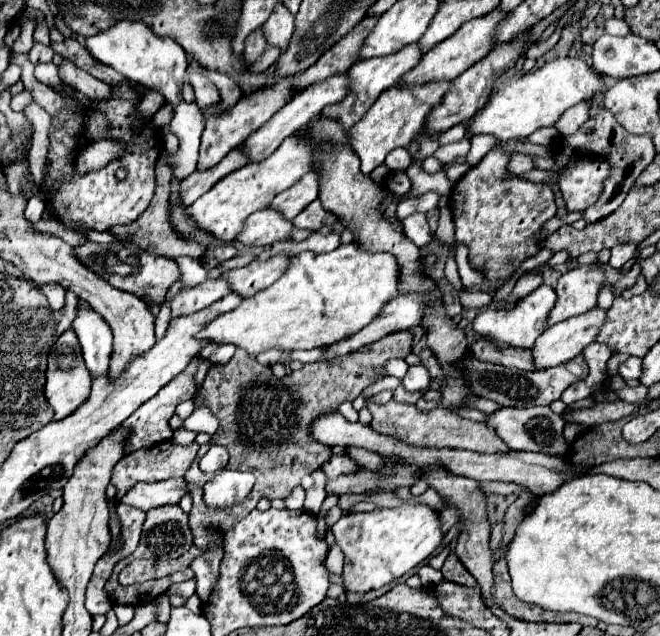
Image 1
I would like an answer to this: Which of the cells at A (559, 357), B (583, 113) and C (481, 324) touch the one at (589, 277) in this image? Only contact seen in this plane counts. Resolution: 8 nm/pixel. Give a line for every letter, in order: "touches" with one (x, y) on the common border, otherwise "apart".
A: touches (572, 316)
B: apart
C: touches (553, 307)

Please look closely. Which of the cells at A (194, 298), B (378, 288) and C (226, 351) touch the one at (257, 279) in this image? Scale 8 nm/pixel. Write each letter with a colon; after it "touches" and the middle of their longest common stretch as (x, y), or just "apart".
A: touches (230, 284)
B: touches (274, 282)
C: apart

